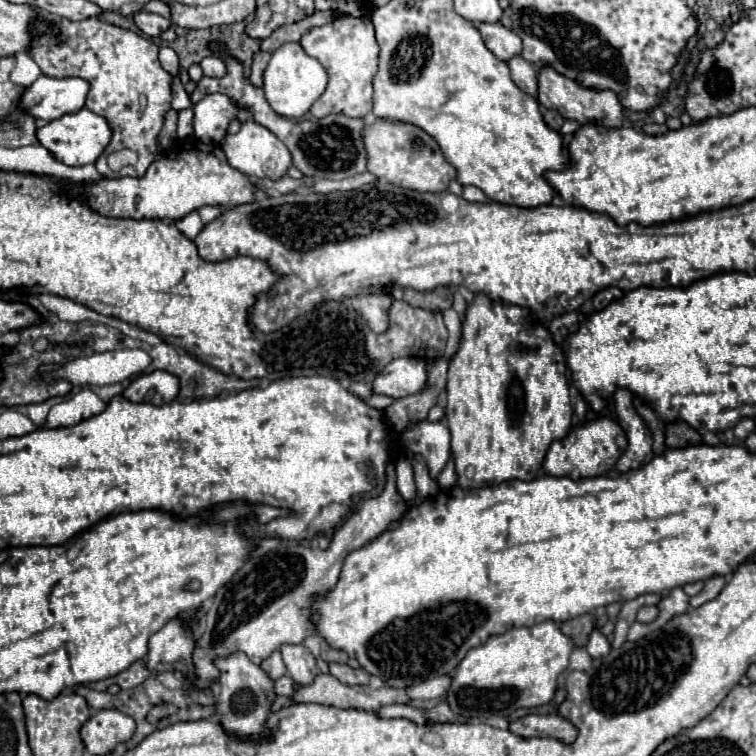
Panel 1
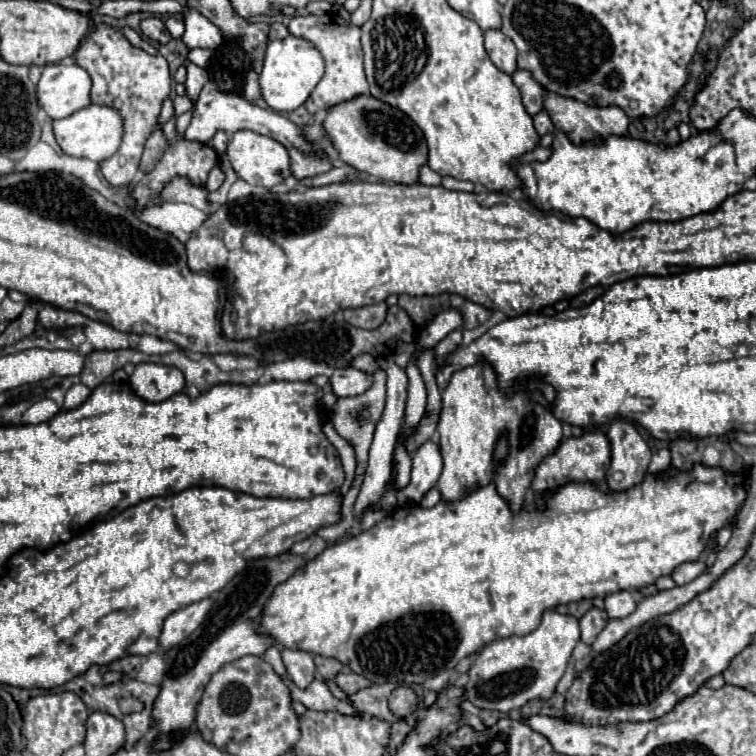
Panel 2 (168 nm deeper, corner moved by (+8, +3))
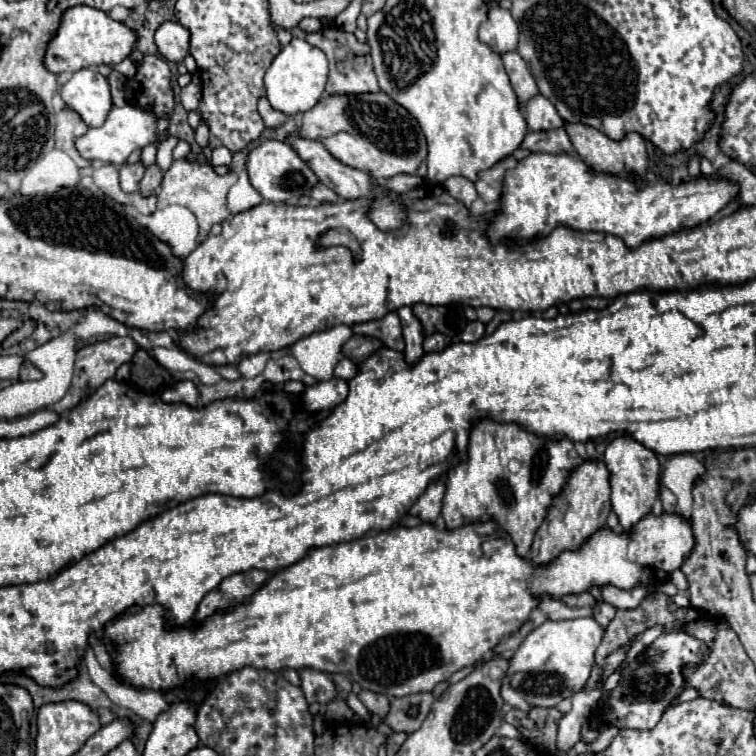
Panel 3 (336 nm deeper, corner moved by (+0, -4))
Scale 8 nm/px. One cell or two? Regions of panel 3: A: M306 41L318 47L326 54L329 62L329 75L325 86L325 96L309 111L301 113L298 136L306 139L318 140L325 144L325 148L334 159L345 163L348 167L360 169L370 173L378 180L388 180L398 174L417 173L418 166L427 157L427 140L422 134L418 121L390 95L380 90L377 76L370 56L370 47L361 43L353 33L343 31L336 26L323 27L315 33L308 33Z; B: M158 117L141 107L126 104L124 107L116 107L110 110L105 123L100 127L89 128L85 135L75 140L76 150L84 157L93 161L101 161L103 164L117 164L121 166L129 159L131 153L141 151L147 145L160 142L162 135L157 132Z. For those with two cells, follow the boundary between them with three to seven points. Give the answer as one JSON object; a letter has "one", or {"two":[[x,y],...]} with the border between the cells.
{"A":{"two":[[379,90],[374,92],[325,94]]},"B":"one"}

